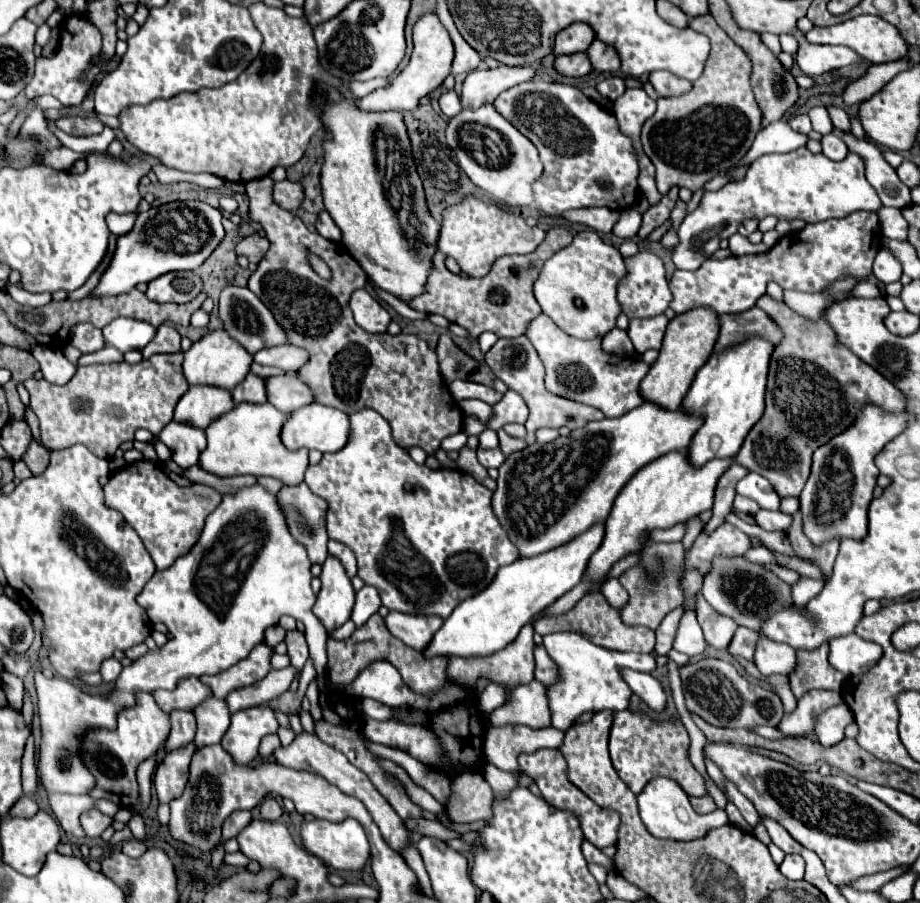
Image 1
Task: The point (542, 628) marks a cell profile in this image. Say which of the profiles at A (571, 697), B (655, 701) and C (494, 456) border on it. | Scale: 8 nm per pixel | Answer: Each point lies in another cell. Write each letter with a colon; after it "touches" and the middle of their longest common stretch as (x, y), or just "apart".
A: touches (605, 647)
B: apart
C: apart

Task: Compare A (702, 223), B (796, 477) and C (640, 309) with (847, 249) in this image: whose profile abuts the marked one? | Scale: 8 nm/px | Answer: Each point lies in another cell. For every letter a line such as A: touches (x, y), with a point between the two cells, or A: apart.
A: touches (841, 217)
B: touches (759, 297)
C: touches (671, 293)

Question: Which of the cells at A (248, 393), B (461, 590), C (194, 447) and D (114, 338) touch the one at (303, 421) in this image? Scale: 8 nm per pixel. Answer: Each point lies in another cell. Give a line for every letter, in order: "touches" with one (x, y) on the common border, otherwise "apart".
A: apart
B: touches (346, 441)
C: apart
D: apart

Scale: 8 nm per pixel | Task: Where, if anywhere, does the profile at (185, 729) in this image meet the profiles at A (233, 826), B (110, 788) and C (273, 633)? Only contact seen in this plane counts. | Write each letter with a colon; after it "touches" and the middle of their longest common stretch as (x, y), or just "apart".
A: apart
B: touches (170, 726)
C: apart

